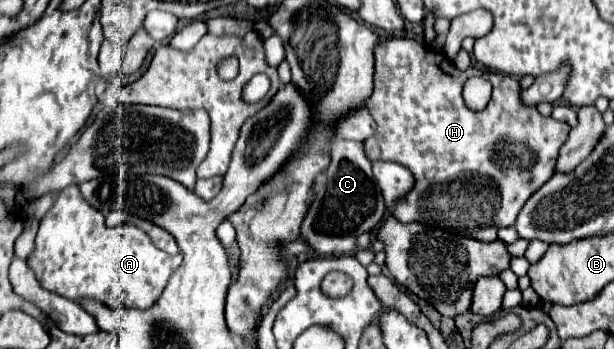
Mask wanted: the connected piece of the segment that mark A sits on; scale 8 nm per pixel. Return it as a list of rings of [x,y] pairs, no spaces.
[[[69,186],[57,194],[53,208],[43,216],[35,236],[35,250],[29,256],[27,264],[29,268],[33,268],[39,284],[45,290],[57,292],[69,300],[91,296],[95,300],[101,300],[109,308],[123,308],[123,306],[149,308],[159,300],[171,274],[179,268],[181,254],[169,256],[167,252],[159,250],[151,242],[151,238],[135,224],[121,224],[117,228],[109,228],[105,224],[105,216],[83,200],[83,196],[79,194],[79,188]]]

